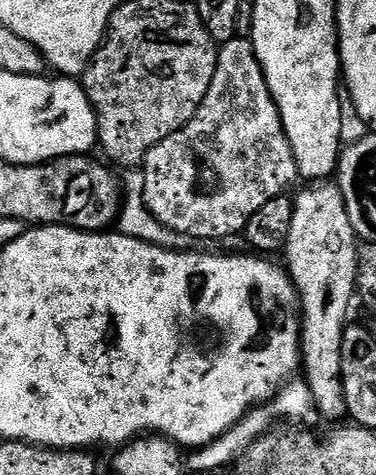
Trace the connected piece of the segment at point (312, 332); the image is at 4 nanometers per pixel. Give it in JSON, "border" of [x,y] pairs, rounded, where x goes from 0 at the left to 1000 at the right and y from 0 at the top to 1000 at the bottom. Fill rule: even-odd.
{"border":[[[864,377],[806,392],[811,398],[782,415],[782,461],[771,461],[771,503],[761,503],[750,526],[753,556],[777,585],[787,619],[798,625],[803,674],[798,678],[798,739],[803,785],[819,792],[814,819],[827,851],[862,878],[918,876],[915,817],[904,804],[904,724],[915,686],[928,674],[926,640],[941,634],[947,617],[947,526],[952,501],[934,476],[931,455],[915,434],[910,402],[894,385]]]}

